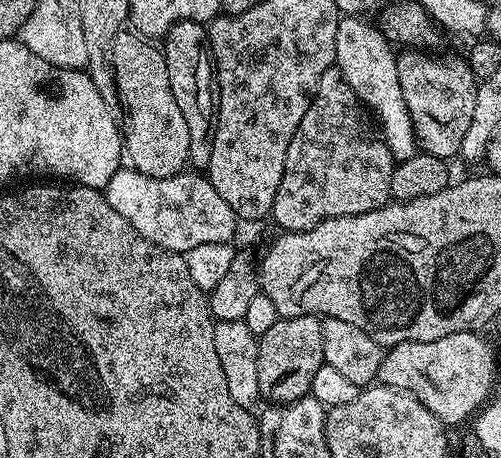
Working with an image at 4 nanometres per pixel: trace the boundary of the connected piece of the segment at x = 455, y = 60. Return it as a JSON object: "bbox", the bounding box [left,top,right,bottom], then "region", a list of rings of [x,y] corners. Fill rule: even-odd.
{"bbox":[396,50,479,161],"region":[[[402,50],[397,53],[396,74],[400,74],[400,90],[408,105],[408,114],[412,114],[414,123],[414,139],[421,151],[439,156],[441,160],[449,161],[450,156],[457,157],[462,150],[464,134],[468,134],[468,125],[472,123],[472,114],[476,107],[476,90],[479,81],[474,79],[469,64],[461,55],[438,56],[442,54],[427,54],[422,50]]]}

